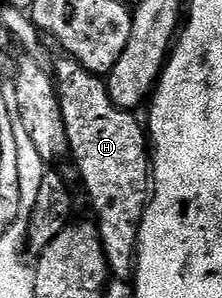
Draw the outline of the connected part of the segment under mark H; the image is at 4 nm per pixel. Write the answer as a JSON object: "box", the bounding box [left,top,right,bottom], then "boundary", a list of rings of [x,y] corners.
{"box":[53,55,153,282],"boundary":[[[60,55],[53,64],[53,76],[55,78],[55,86],[59,92],[61,99],[61,115],[65,115],[65,131],[69,135],[69,147],[71,152],[69,154],[70,160],[75,160],[75,169],[79,172],[79,177],[83,180],[83,189],[87,192],[87,197],[91,200],[91,205],[95,208],[97,224],[99,227],[99,235],[103,238],[103,250],[107,252],[107,268],[110,276],[115,277],[119,281],[130,282],[135,272],[135,254],[139,248],[139,228],[143,222],[143,212],[147,209],[149,200],[149,186],[152,184],[153,178],[151,175],[151,162],[149,160],[149,134],[145,128],[144,122],[135,118],[134,112],[117,107],[113,103],[113,99],[109,99],[109,91],[107,90],[106,80],[98,73],[90,73],[85,67],[81,67],[81,63],[77,63],[77,59]]]}

